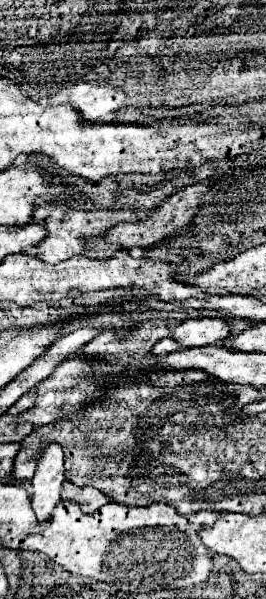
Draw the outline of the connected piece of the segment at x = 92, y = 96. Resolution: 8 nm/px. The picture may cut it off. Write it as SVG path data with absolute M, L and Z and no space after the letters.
M77 82L51 96L51 104L71 104L89 122L113 122L113 114L125 104L127 94L121 86L101 86Z

